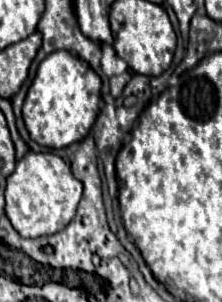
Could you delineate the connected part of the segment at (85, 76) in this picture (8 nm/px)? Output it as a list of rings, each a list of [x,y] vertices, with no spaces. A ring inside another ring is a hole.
[[[52,51],[38,67],[34,83],[28,89],[22,117],[30,137],[44,147],[62,149],[82,141],[98,115],[100,103],[100,77],[86,61],[66,51]]]

